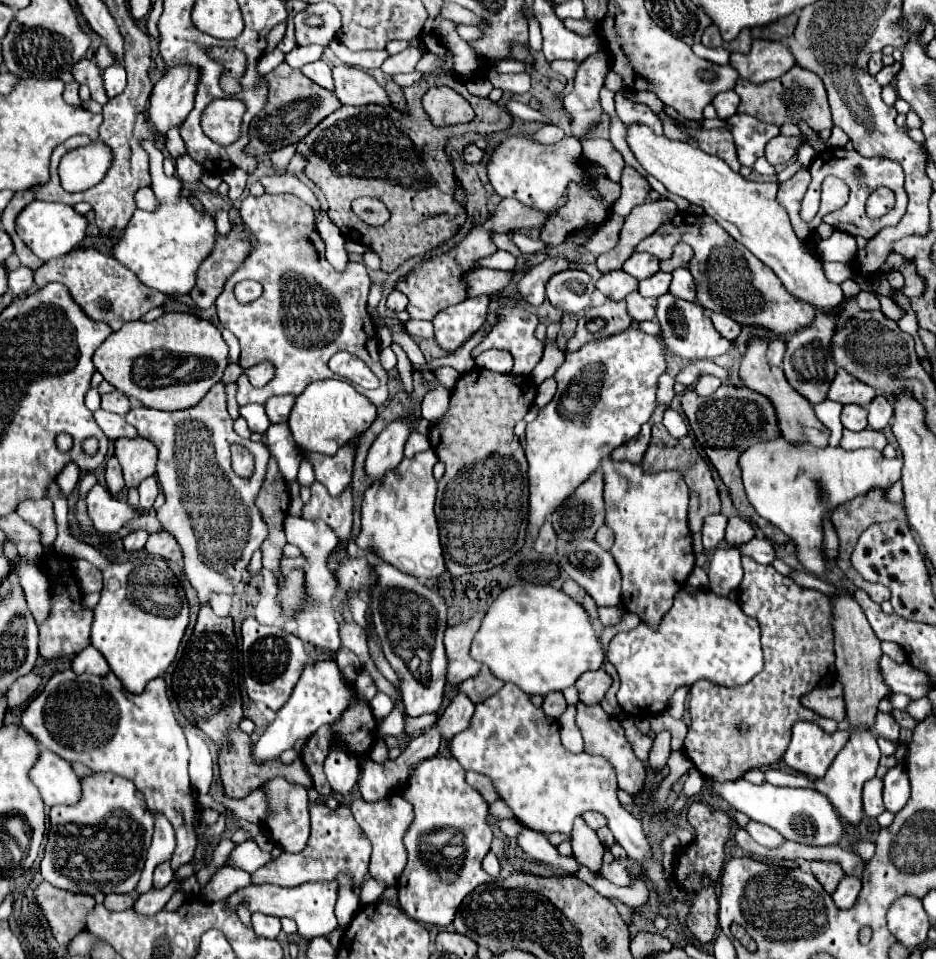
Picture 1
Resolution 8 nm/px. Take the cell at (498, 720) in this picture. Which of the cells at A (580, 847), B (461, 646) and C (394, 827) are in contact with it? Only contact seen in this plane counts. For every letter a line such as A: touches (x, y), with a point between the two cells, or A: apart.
A: touches (573, 823)
B: apart
C: apart

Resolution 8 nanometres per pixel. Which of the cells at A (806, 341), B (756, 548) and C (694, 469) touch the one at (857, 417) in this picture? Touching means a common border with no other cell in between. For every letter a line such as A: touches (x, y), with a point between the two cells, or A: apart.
A: apart
B: apart
C: apart

